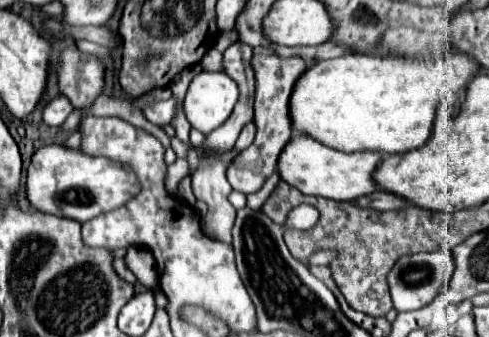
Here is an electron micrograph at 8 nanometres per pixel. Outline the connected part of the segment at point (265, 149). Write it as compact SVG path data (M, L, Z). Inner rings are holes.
M255 47L255 79L257 79L257 91L255 91L255 123L257 123L257 135L255 141L239 153L239 157L231 163L227 169L229 183L235 191L241 191L245 195L255 193L263 187L269 175L275 173L275 165L279 159L279 153L291 139L291 123L289 123L289 95L299 79L299 75L307 69L307 61L301 57L279 57L273 49L267 47Z

